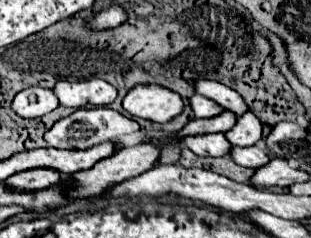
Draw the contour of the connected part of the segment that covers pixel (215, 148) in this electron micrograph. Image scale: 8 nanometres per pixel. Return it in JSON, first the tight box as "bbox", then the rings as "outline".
{"bbox":[182,133,230,157],"outline":[[[212,133],[212,135],[186,135],[182,137],[182,143],[194,151],[196,155],[210,155],[210,157],[222,157],[230,153],[230,143],[224,137],[224,133]]]}

